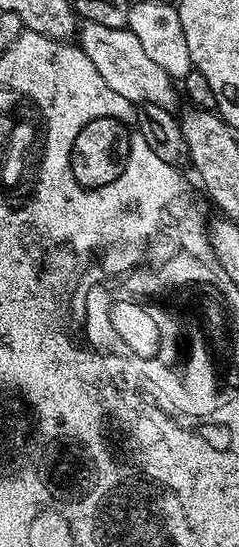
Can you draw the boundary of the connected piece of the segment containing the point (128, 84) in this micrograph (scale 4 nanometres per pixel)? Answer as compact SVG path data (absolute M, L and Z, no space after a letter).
M83 23L76 36L77 43L92 58L92 66L100 70L100 78L116 90L116 94L128 98L135 106L155 104L161 108L173 109L178 100L178 92L174 89L175 81L148 54L144 54L144 46L140 46L140 38L132 34L130 29L113 28L112 26L96 26Z

